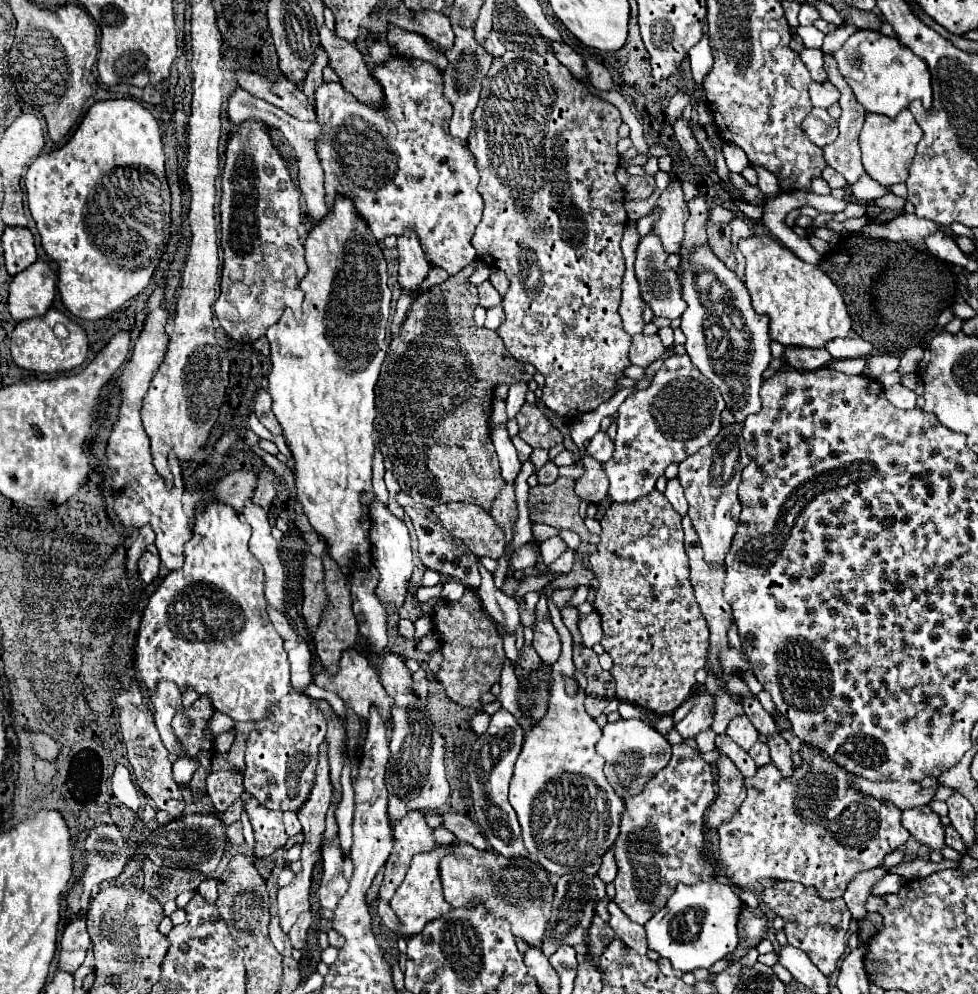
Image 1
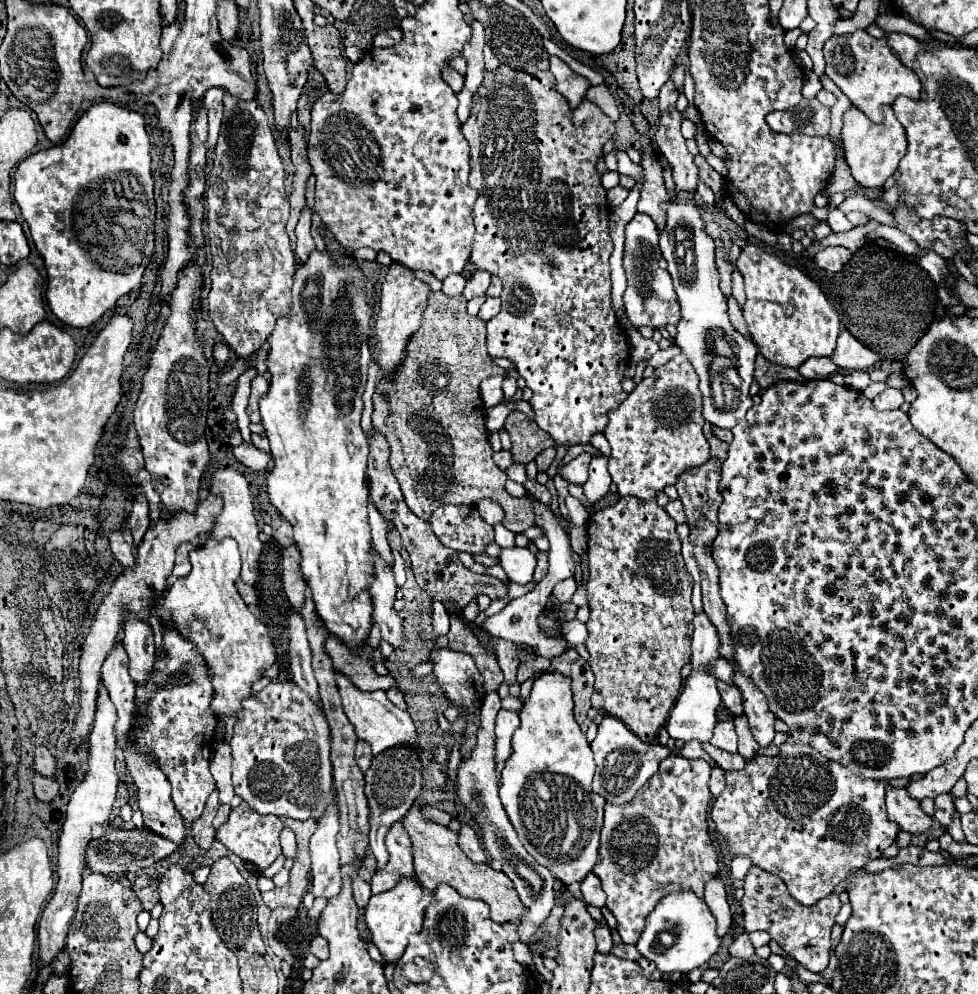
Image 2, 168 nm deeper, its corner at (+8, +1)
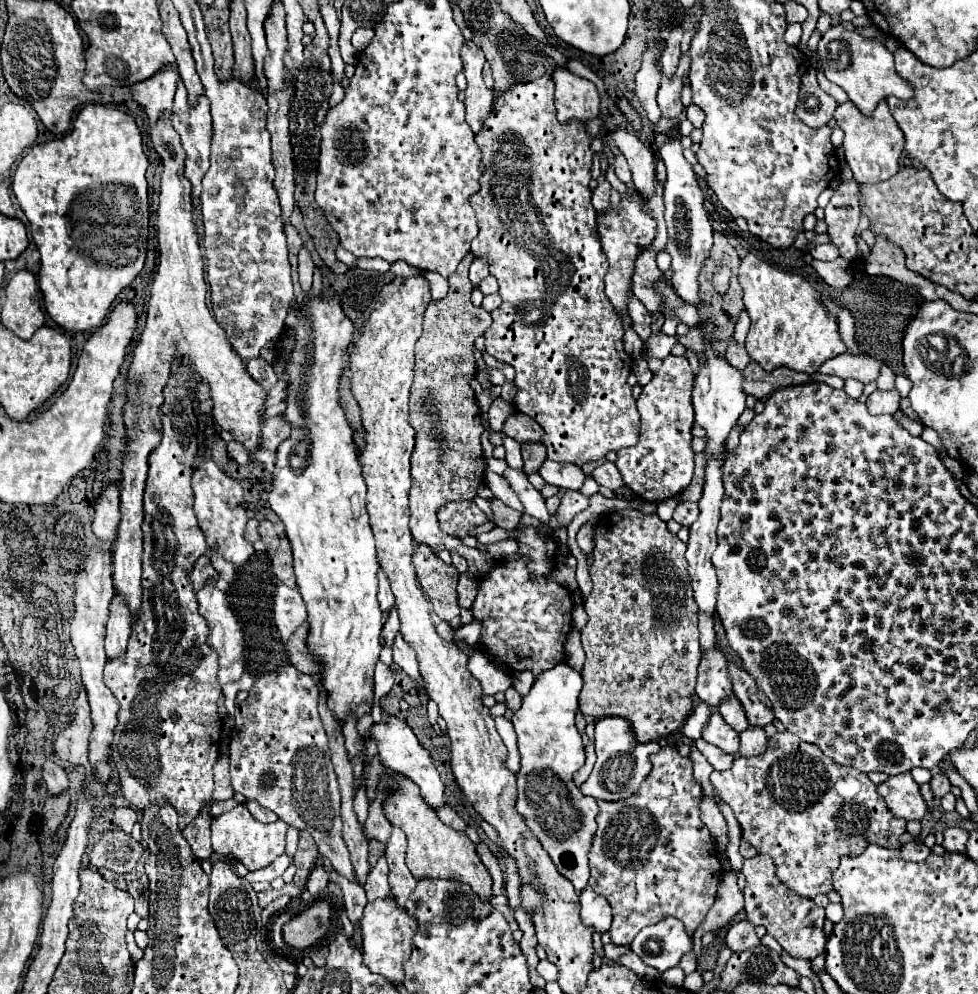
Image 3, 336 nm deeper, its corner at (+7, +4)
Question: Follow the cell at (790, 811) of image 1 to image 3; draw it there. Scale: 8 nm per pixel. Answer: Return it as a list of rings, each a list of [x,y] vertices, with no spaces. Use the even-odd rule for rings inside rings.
[[[792,732],[774,734],[768,750],[760,756],[740,756],[734,760],[732,768],[722,772],[714,770],[710,782],[718,802],[726,802],[732,808],[742,826],[742,838],[750,842],[758,854],[768,854],[776,864],[782,884],[804,898],[814,898],[832,890],[832,872],[838,868],[842,856],[858,856],[870,844],[892,850],[902,846],[900,836],[906,832],[906,820],[890,814],[878,794],[878,786],[860,770],[836,764],[832,758],[826,758],[818,746],[802,742]]]

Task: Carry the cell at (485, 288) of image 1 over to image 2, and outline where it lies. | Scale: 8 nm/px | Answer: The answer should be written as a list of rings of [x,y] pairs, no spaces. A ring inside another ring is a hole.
[[[477,269],[477,271],[473,273],[473,277],[467,281],[463,295],[465,295],[467,299],[473,299],[473,297],[477,297],[477,295],[485,295],[485,291],[487,291],[487,287],[489,287],[489,279],[491,279],[491,275],[489,275],[487,271]]]

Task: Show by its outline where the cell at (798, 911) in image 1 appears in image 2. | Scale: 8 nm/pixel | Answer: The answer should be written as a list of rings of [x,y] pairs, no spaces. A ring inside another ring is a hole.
[[[755,865],[747,871],[743,889],[745,895],[741,899],[741,905],[743,905],[745,931],[747,933],[757,929],[767,931],[771,939],[777,945],[781,945],[791,959],[795,959],[799,965],[803,965],[813,973],[821,973],[827,967],[831,955],[831,927],[835,923],[835,915],[841,909],[839,897],[829,895],[811,907],[797,905],[797,901],[789,897],[785,883],[777,875],[771,875]]]

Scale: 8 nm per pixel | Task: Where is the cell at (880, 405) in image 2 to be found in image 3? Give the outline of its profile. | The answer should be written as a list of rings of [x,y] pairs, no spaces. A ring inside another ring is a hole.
[[[876,390],[868,396],[866,406],[870,414],[896,414],[900,410],[900,392],[894,390]]]

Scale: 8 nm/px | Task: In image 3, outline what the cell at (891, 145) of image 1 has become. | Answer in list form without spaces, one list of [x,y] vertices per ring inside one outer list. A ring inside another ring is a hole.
[[[886,100],[878,104],[872,116],[864,116],[852,102],[844,102],[834,112],[836,124],[844,132],[844,158],[854,172],[854,180],[858,184],[866,182],[882,182],[892,178],[900,170],[900,156],[904,150],[904,134],[894,122]]]

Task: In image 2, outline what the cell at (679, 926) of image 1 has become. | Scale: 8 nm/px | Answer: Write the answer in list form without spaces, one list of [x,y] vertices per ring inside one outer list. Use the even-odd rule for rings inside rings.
[[[681,891],[667,895],[655,911],[647,917],[647,925],[637,941],[637,951],[653,961],[661,973],[687,973],[695,967],[705,965],[719,949],[721,939],[715,933],[715,917],[711,915],[707,903],[695,893]]]

